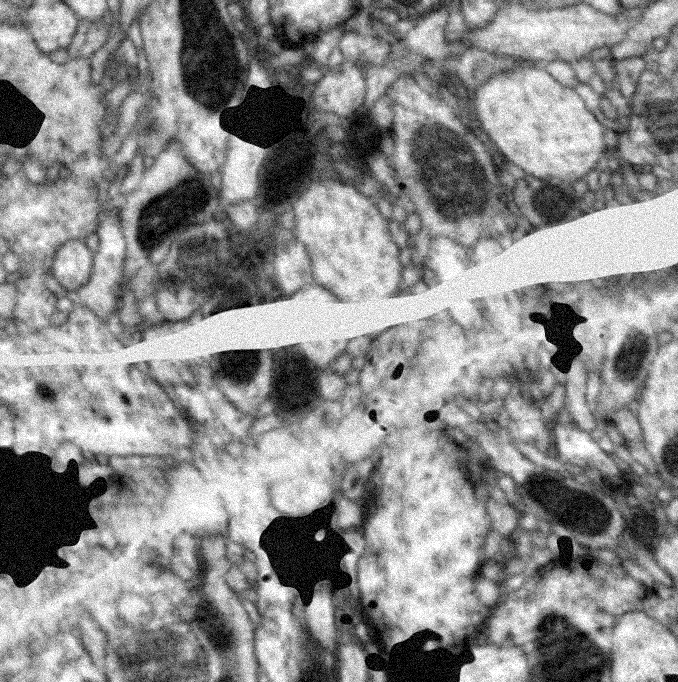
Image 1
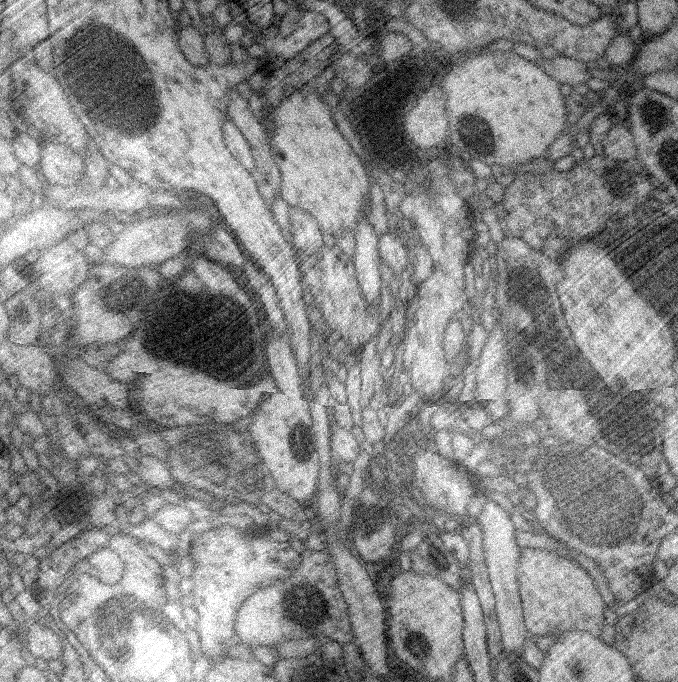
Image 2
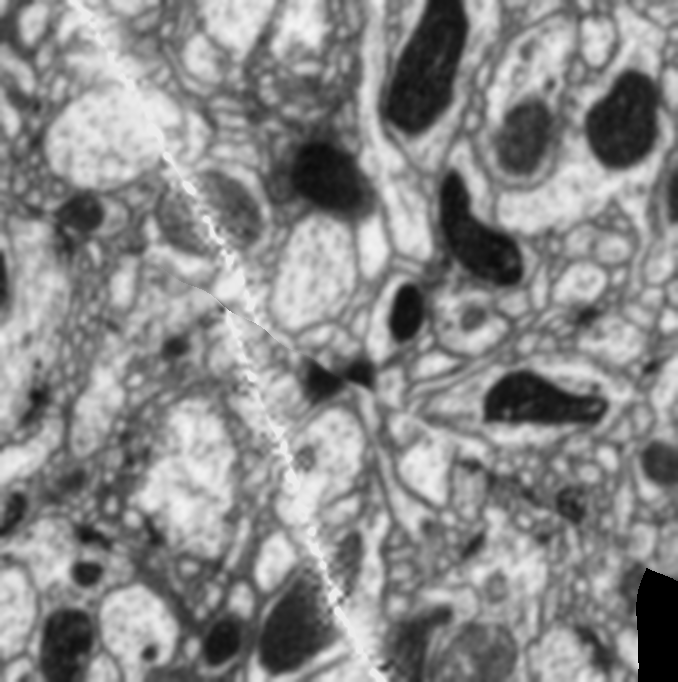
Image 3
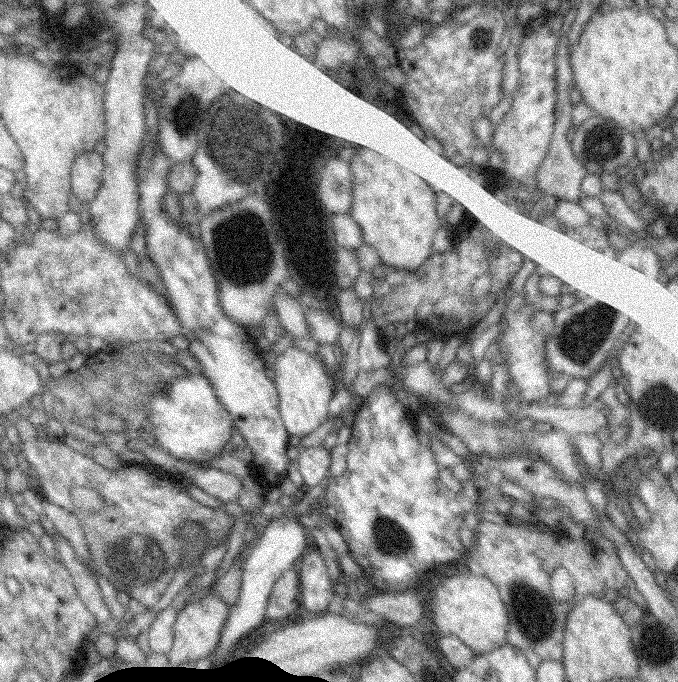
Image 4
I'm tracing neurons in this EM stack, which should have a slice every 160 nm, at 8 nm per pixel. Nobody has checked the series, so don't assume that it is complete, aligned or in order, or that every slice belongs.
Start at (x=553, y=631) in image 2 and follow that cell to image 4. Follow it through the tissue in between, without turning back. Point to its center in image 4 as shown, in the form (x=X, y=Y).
(x=598, y=645)

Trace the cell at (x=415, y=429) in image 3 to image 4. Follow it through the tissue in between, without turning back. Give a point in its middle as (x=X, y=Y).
(x=196, y=426)

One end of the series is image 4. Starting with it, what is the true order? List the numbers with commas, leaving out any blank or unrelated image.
4, 1, 3, 2

